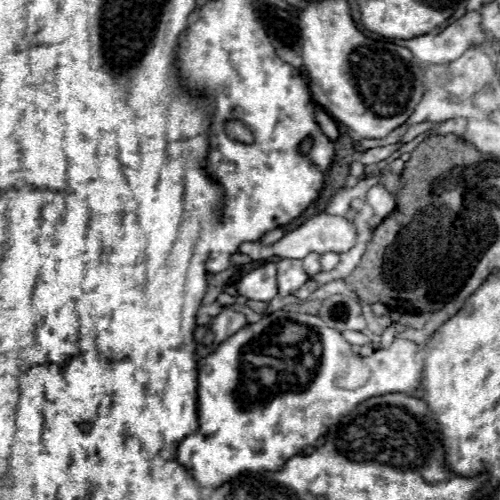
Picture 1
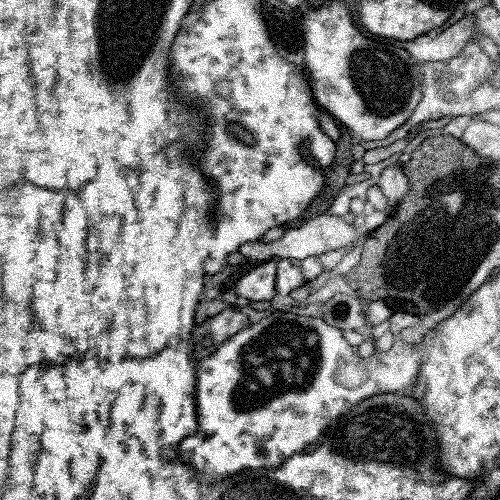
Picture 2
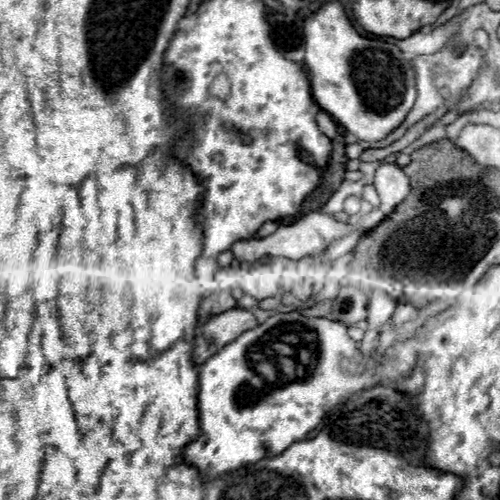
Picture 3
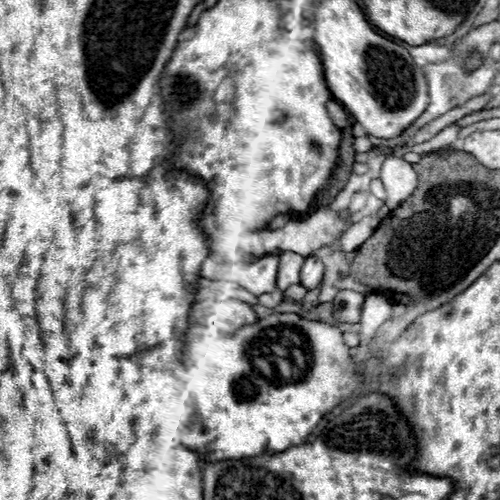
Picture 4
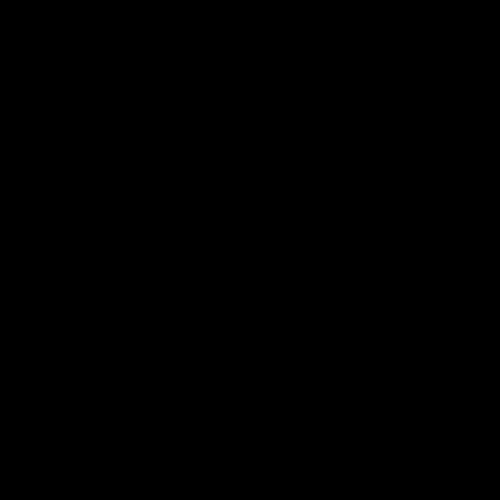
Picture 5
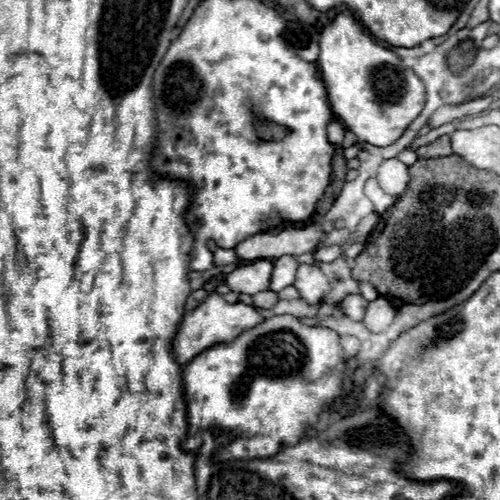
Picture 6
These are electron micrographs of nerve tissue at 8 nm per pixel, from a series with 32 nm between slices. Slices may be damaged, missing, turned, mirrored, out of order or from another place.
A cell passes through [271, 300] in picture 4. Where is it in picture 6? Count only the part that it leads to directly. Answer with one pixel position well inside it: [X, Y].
[263, 300]

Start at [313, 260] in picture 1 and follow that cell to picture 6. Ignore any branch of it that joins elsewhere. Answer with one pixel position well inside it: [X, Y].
[311, 283]

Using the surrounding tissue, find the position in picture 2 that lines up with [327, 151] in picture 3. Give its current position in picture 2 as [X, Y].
[332, 154]

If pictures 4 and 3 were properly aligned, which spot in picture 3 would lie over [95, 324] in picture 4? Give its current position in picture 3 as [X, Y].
[112, 324]

